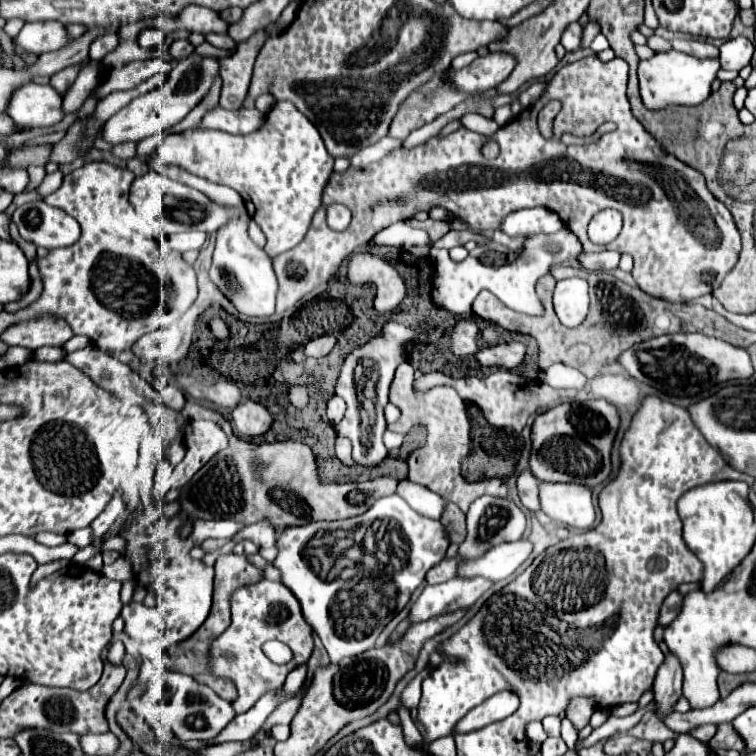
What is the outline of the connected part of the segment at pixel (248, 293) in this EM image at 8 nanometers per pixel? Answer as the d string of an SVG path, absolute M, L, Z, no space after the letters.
M242 216L236 218L236 222L226 224L216 238L216 250L212 258L212 268L210 268L210 280L216 284L216 288L234 304L234 308L250 316L252 320L272 316L276 310L276 294L278 294L278 280L272 270L272 260L268 254L254 246L250 242L250 236L246 234L246 222L250 218Z

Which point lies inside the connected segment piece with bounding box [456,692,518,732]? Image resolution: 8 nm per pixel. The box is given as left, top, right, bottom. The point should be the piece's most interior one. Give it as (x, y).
(500, 705)

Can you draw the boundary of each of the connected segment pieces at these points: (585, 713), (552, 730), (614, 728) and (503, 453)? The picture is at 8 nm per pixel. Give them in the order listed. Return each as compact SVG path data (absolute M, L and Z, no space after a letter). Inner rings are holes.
M576 698L576 700L570 702L566 716L574 722L574 726L578 730L582 730L590 722L590 716L592 716L594 710L596 710L594 700L590 700L590 698Z
M546 716L542 724L548 736L560 736L560 718L558 716Z
M653 700L647 706L639 709L637 712L633 713L630 716L618 718L611 715L604 724L594 729L586 739L577 741L575 744L575 749L576 751L579 751L582 748L590 747L601 740L611 738L616 733L618 734L621 732L629 731L641 720L642 716L647 711L655 712L656 710L657 704Z
M468 402L468 416L470 416L470 422L472 422L472 454L464 460L462 464L462 472L468 478L476 476L476 470L482 468L482 474L484 478L510 478L516 470L516 464L520 460L520 452L522 452L522 446L524 446L524 440L522 436L516 432L516 430L498 430L494 426L488 424L488 420L482 416L482 410Z

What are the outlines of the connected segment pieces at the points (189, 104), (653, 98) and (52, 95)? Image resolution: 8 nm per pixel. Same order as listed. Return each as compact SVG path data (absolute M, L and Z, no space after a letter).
M196 50L188 54L186 58L178 60L176 66L170 70L166 82L160 88L154 88L148 94L142 94L134 98L128 106L124 106L120 112L116 112L106 124L104 124L104 140L110 144L120 144L126 140L140 142L152 134L160 134L166 128L178 124L196 104L200 104L212 84L214 78L220 76L220 60L216 56L200 56Z
M664 52L656 54L650 60L642 60L638 66L638 80L640 80L640 94L648 108L658 110L666 108L670 104L684 104L684 106L696 106L708 98L712 92L712 82L716 80L716 74L720 70L718 58L694 58L684 52Z
M48 84L20 86L8 106L8 116L20 126L52 126L64 118L62 94Z

